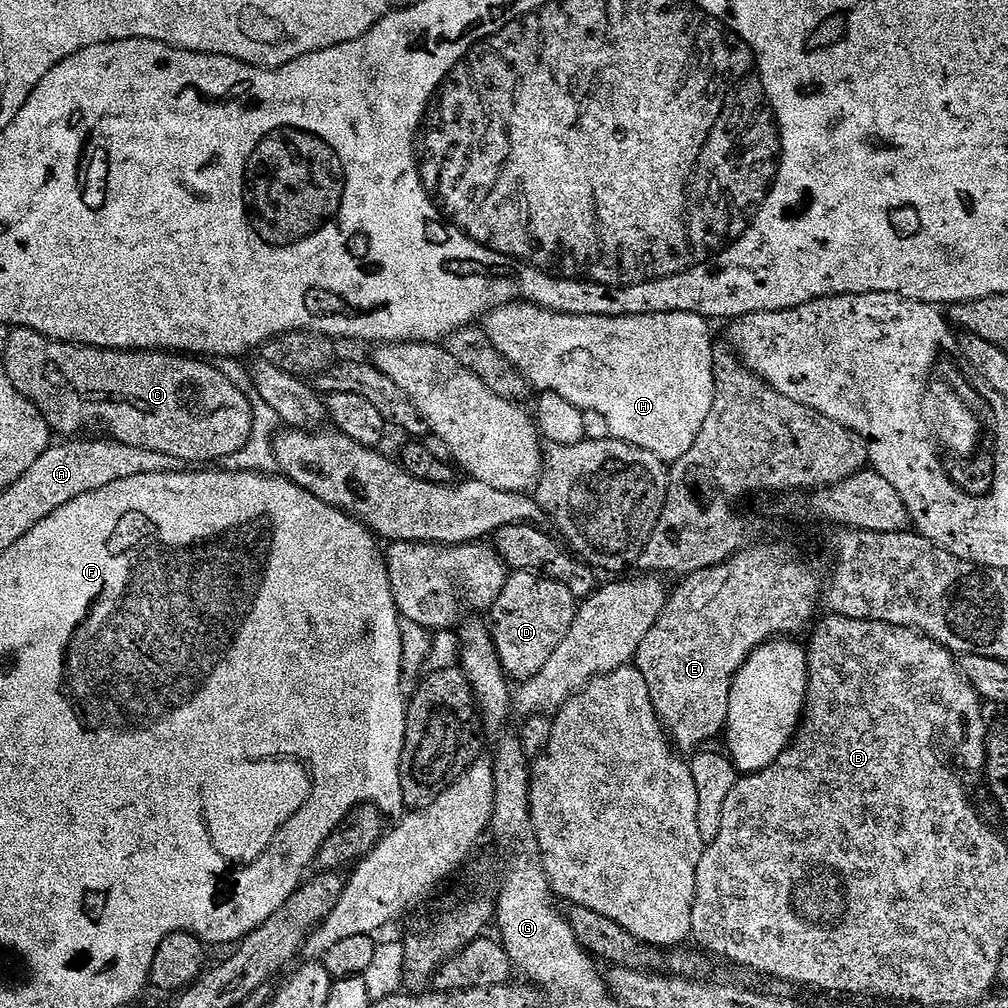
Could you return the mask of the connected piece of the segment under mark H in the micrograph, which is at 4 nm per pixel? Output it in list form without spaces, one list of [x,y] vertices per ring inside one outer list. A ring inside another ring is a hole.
[[[517,302],[506,304],[502,308],[487,313],[483,324],[485,332],[483,335],[488,343],[496,348],[505,363],[515,371],[517,368],[536,387],[537,393],[553,392],[558,394],[558,398],[566,398],[566,402],[578,406],[585,414],[592,415],[593,412],[594,415],[601,416],[605,426],[613,432],[609,433],[617,441],[653,452],[662,461],[680,460],[682,454],[686,454],[690,450],[690,446],[694,446],[712,409],[718,383],[718,377],[712,373],[712,328],[708,325],[711,323],[696,312],[647,312],[645,316],[570,316],[567,312],[552,312],[548,308],[539,308],[536,304]]]

